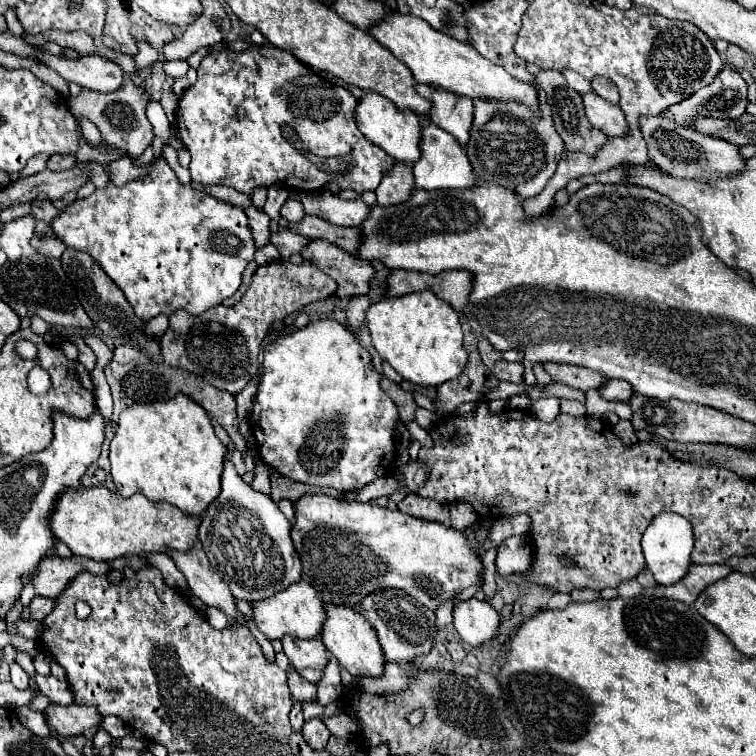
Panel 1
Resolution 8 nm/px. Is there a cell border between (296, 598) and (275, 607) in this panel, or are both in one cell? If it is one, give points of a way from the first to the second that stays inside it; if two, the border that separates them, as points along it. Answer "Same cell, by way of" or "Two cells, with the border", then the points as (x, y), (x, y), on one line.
Same cell, by way of (287, 610)

